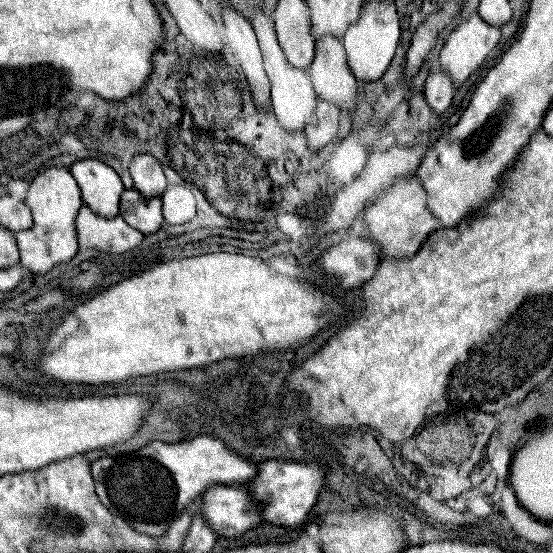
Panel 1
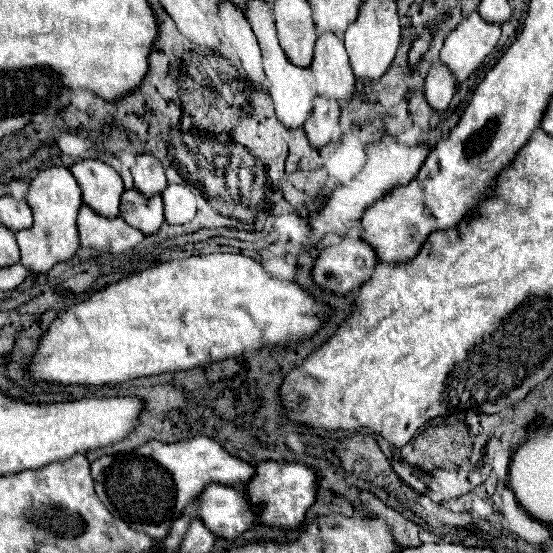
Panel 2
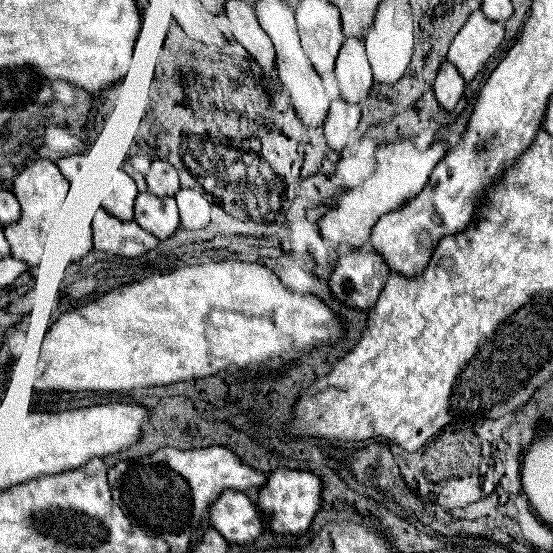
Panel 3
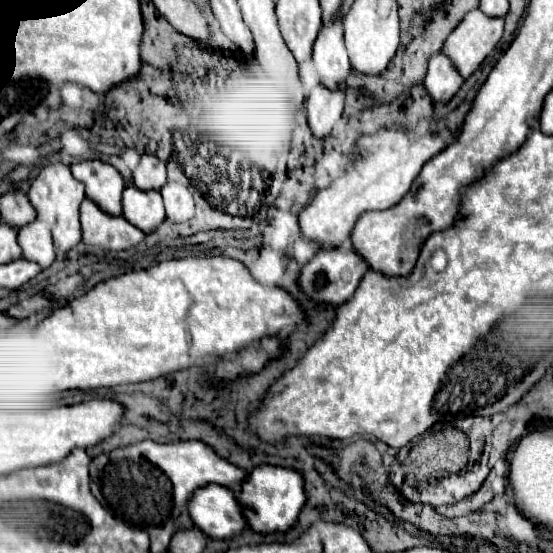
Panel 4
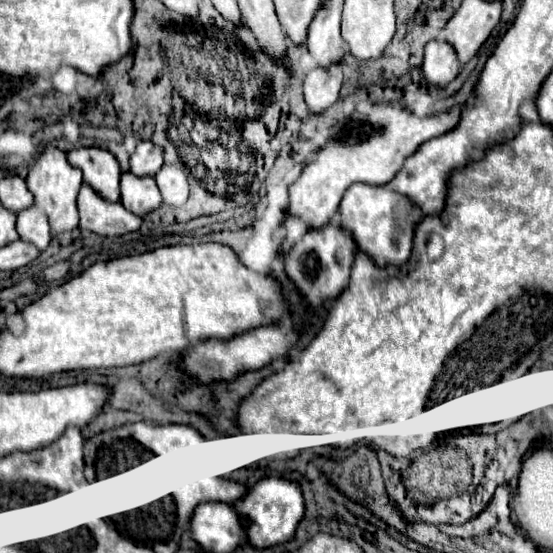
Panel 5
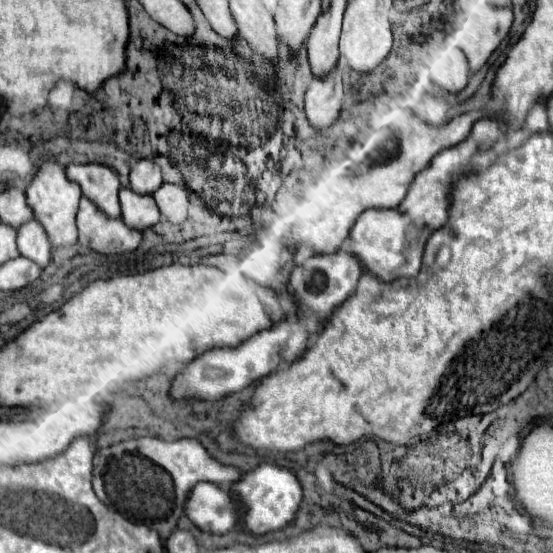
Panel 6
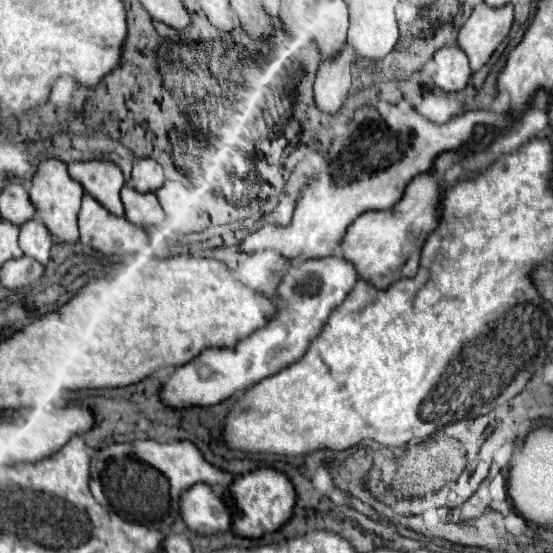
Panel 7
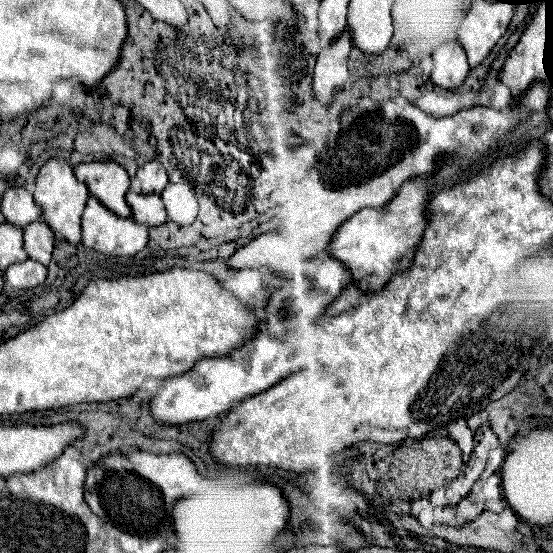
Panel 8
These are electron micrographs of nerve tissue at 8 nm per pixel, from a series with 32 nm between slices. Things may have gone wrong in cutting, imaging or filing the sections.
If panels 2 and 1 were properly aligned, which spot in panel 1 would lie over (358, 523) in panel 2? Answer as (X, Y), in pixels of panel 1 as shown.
(358, 523)

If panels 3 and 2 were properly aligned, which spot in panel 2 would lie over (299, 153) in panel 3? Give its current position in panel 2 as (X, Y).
(283, 147)

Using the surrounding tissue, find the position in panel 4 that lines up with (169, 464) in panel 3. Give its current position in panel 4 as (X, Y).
(151, 457)

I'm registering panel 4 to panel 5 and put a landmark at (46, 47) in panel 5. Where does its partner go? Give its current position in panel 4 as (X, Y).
(50, 60)

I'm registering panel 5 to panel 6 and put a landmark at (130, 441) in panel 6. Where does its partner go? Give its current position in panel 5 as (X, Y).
(120, 428)

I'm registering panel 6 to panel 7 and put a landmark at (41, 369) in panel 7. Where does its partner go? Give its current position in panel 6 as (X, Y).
(38, 369)

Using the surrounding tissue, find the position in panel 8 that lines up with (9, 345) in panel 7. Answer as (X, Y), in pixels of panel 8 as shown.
(12, 348)

